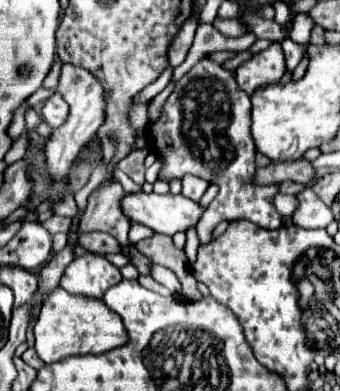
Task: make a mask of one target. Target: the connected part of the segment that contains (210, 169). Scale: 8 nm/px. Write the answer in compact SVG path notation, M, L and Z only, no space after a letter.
M204 57L176 83L174 93L164 105L164 115L148 125L146 131L164 161L160 179L182 179L182 175L192 173L220 187L206 215L202 215L202 223L196 227L202 245L212 241L212 231L220 221L248 219L264 229L278 229L282 225L272 205L278 187L258 187L250 179L256 173L256 145L250 135L250 97L234 83L234 73Z

